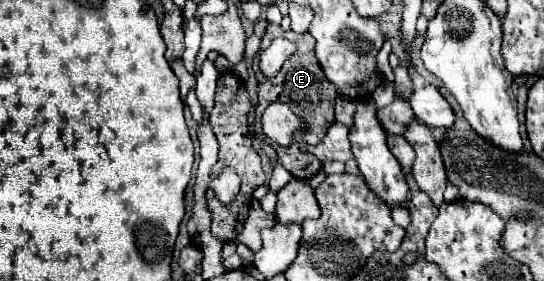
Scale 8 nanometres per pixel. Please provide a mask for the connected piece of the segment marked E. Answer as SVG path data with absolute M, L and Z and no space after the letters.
M269 23L267 27L267 33L261 41L261 51L265 51L273 39L277 37L287 37L291 41L297 43L297 51L291 55L291 59L285 61L285 65L281 67L281 71L275 75L275 77L265 77L259 69L259 53L253 57L253 69L257 73L257 79L259 79L259 105L257 105L257 127L255 127L255 133L265 139L263 131L261 131L261 125L259 125L259 119L261 119L261 113L265 111L265 107L273 101L283 101L291 107L291 111L295 115L299 115L303 121L307 121L309 125L309 133L307 133L307 143L309 145L317 145L327 129L335 123L335 97L337 97L337 87L325 77L323 73L323 67L319 65L317 57L315 57L315 39L309 35L309 33L303 33L303 35L295 35L295 33L285 33L281 29L281 25L275 25L275 23Z

